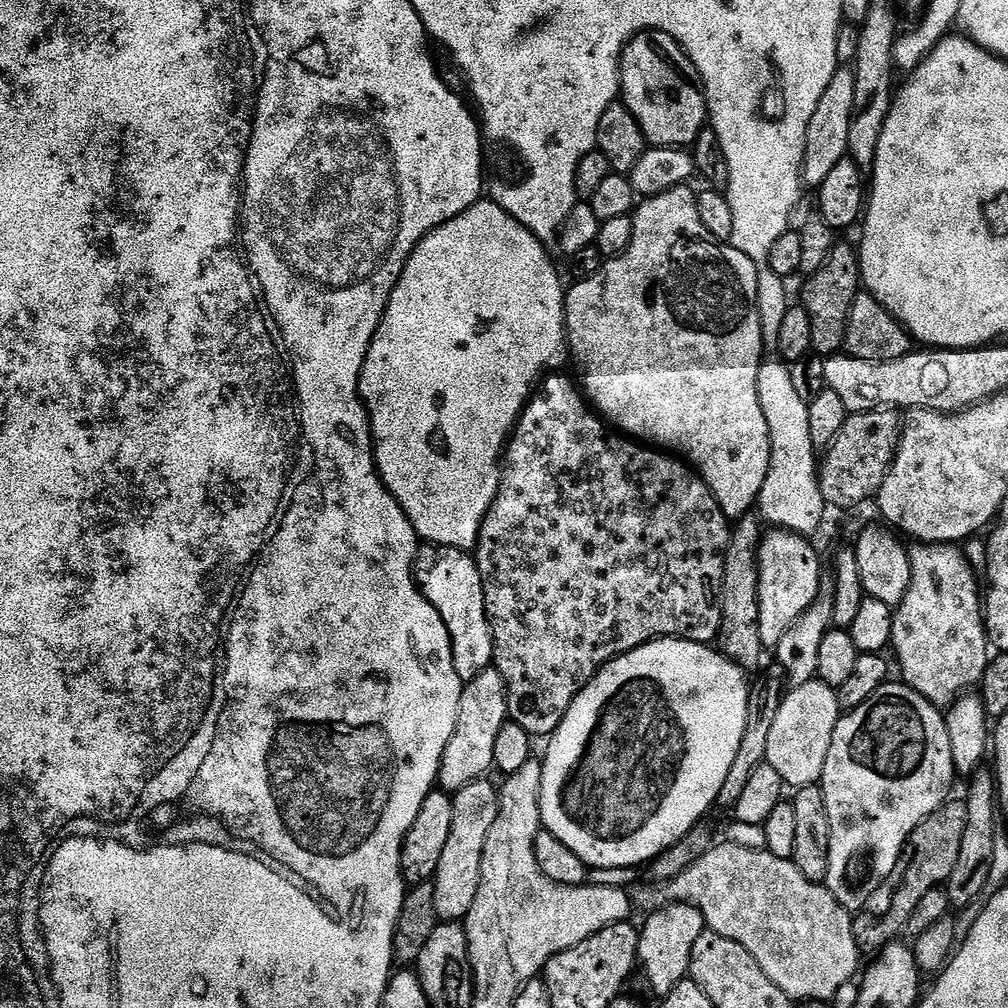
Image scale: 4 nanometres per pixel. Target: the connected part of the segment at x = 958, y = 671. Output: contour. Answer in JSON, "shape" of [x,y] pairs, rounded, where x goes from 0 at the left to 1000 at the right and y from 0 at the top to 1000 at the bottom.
{"shape":[[[910,539],[902,547],[905,563],[902,584],[885,612],[885,638],[889,655],[893,658],[896,678],[906,683],[915,692],[934,704],[939,704],[961,686],[971,680],[982,654],[980,624],[976,621],[974,585],[968,581],[965,561],[951,543],[942,540]]]}

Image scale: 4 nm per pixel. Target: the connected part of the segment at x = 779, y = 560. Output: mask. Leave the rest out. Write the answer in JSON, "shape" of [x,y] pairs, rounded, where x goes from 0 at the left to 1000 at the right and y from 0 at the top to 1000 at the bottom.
{"shape":[[[766,526],[755,535],[752,550],[752,621],[756,625],[759,644],[769,645],[772,637],[780,633],[780,625],[792,617],[792,613],[802,604],[813,587],[813,552],[806,545],[807,537],[784,528]]]}

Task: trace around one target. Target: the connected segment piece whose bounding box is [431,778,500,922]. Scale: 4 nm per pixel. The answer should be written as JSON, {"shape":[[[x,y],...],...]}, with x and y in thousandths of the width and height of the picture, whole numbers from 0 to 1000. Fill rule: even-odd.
{"shape":[[[484,772],[471,774],[448,790],[450,813],[446,818],[446,832],[438,842],[438,852],[428,874],[431,879],[431,903],[435,903],[438,914],[459,914],[466,907],[466,899],[470,899],[470,891],[474,891],[478,847],[482,843],[482,831],[486,831],[486,822],[490,819],[490,812],[494,812],[496,799],[493,779],[488,779],[486,775]]]}

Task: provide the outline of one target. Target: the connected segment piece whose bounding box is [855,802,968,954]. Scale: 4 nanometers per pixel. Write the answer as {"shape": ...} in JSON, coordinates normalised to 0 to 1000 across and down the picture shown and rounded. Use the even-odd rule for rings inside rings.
{"shape":[[[938,796],[932,804],[923,808],[905,824],[905,830],[901,832],[901,840],[897,843],[893,878],[885,889],[881,909],[875,910],[873,917],[850,916],[848,918],[849,935],[853,938],[854,945],[869,946],[886,936],[892,930],[889,928],[900,922],[903,907],[907,907],[911,895],[915,895],[915,891],[919,891],[923,883],[939,878],[942,867],[946,867],[946,859],[950,859],[950,846],[954,843],[954,827],[958,827],[960,800],[956,796],[944,797]]]}

